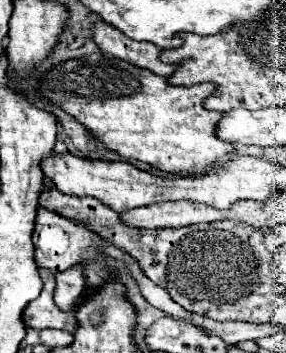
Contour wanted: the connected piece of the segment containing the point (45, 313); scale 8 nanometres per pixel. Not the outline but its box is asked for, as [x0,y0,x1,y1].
[23,269,77,333]

